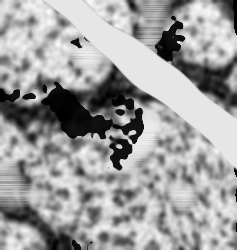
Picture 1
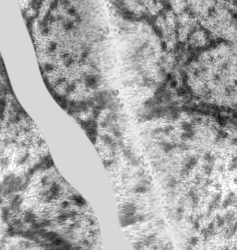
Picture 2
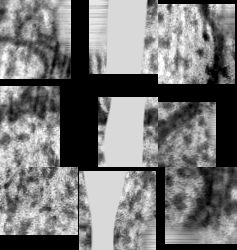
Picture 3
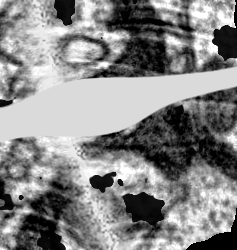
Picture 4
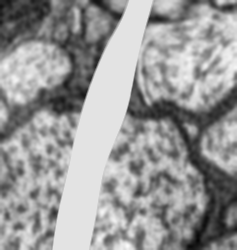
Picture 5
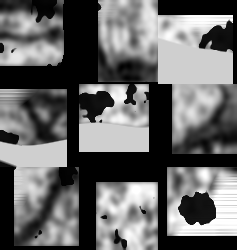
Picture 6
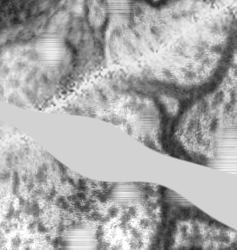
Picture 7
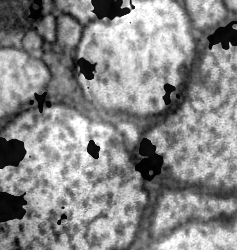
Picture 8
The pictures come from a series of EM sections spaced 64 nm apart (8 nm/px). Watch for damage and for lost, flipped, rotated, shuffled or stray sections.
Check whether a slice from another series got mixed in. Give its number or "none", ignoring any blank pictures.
4

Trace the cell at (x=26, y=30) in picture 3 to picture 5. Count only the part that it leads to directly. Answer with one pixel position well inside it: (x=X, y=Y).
(x=61, y=33)

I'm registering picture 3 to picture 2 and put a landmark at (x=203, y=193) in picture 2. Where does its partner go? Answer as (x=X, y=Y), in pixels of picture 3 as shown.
(x=39, y=175)

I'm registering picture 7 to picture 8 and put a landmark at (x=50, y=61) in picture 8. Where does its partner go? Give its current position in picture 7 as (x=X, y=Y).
(x=77, y=40)

